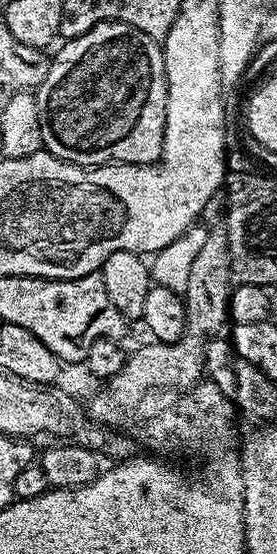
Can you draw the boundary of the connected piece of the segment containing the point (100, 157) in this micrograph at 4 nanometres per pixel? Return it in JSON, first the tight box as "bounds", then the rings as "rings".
{"bounds":[36,20,166,166],"rings":[[[108,20],[61,46],[58,53],[53,53],[48,74],[36,89],[43,149],[70,164],[83,166],[155,163],[162,155],[166,129],[162,44],[132,26]]]}

